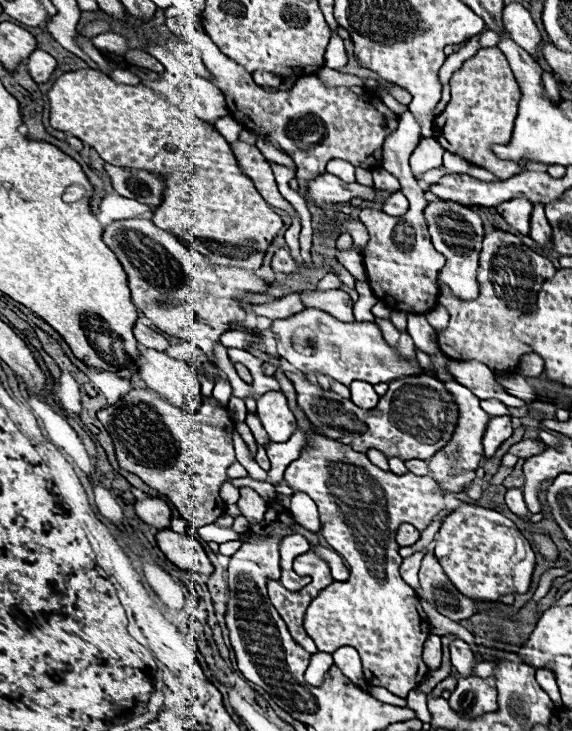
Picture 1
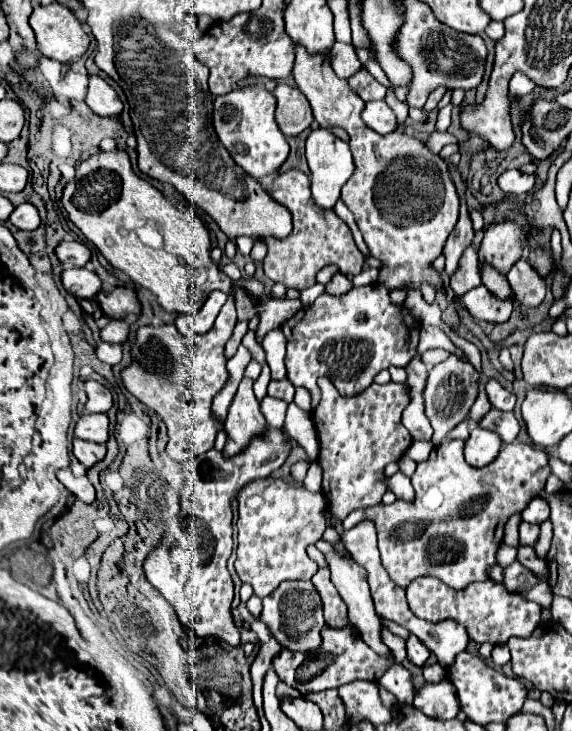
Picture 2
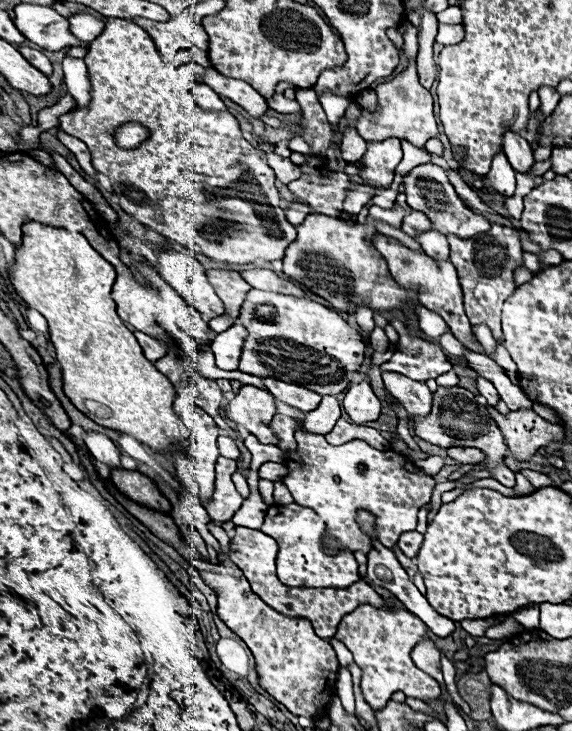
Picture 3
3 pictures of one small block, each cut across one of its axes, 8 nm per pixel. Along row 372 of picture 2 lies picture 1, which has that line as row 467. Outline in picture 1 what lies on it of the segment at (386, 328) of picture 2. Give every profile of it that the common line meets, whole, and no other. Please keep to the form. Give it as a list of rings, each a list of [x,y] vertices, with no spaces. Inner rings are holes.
[[[314,436],[308,450],[294,460],[284,478],[288,480],[294,492],[306,492],[320,510],[320,532],[326,542],[348,562],[350,578],[346,582],[334,582],[322,592],[306,610],[304,628],[308,636],[316,642],[320,652],[336,652],[342,646],[352,646],[358,650],[362,658],[364,676],[372,686],[382,686],[396,696],[406,698],[410,690],[414,690],[430,672],[422,662],[422,646],[430,634],[430,624],[426,616],[422,616],[420,602],[414,590],[400,578],[400,554],[398,544],[394,542],[396,528],[400,524],[410,522],[418,530],[424,530],[432,518],[444,508],[444,496],[436,494],[438,484],[430,476],[416,476],[412,472],[404,476],[396,476],[392,472],[384,472],[370,464],[366,454],[352,452],[352,448],[344,448],[344,444],[336,444],[336,440],[328,440],[324,436]]]

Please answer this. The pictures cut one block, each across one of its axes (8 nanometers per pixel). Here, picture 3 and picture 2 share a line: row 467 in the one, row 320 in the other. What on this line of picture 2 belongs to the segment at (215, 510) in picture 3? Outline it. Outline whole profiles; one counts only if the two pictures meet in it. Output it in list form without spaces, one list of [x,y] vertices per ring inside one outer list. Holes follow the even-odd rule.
[[[228,298],[212,330],[202,336],[182,336],[172,324],[156,328],[144,326],[136,332],[136,340],[130,348],[132,364],[126,366],[120,376],[124,388],[164,420],[168,428],[166,452],[178,462],[186,462],[214,448],[214,438],[222,424],[212,414],[212,400],[230,378],[224,346],[232,336],[234,324],[236,308],[234,300]]]

